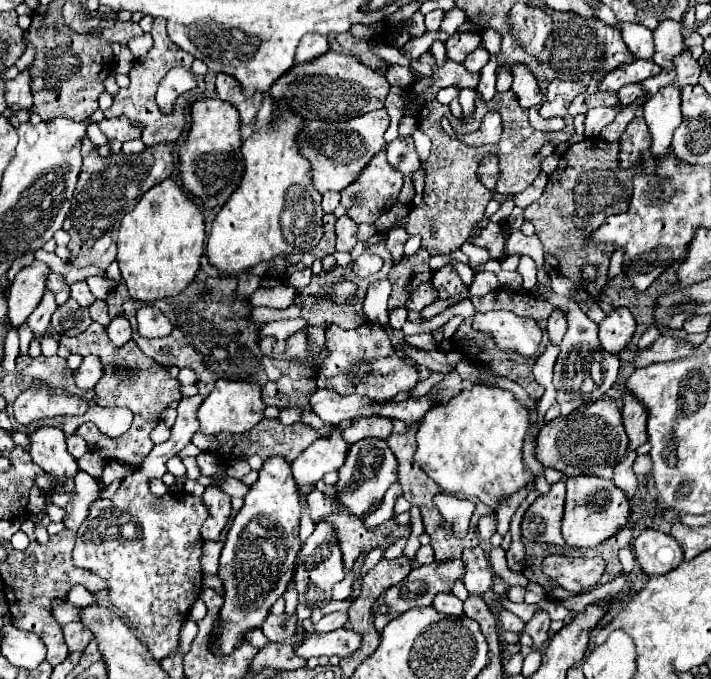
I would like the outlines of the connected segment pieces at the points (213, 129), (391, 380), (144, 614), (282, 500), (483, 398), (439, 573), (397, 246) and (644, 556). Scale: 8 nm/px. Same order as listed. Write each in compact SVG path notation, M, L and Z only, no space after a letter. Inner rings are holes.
M201 99L193 105L191 111L193 125L187 137L187 143L179 149L181 165L181 185L183 189L191 191L195 197L201 199L203 207L213 209L221 207L231 193L239 187L239 181L243 177L243 157L241 157L241 121L239 111L221 99Z
M365 323L357 329L341 329L337 325L327 329L327 357L321 363L319 373L319 387L335 389L341 395L367 395L375 401L393 399L399 391L409 391L417 383L415 367L403 363L397 355L393 345L387 339L387 333L377 323Z
M201 395L181 399L171 437L155 445L143 465L123 479L113 499L91 503L89 517L79 527L73 549L75 565L99 573L109 583L109 599L145 635L147 649L155 659L177 651L179 629L187 619L189 607L201 593L203 539L199 529L207 519L207 509L201 497L189 493L153 495L149 491L149 479L163 477L167 459L191 443L193 433L199 431L197 409L203 400Z
M271 457L265 461L259 479L249 487L245 505L231 523L221 553L219 577L225 587L225 605L221 609L221 635L215 639L217 653L231 653L245 633L253 627L261 627L269 615L271 605L283 597L287 583L293 577L295 557L299 553L299 491L291 477L291 465L283 457Z
M471 385L471 389L463 389L457 397L449 401L447 407L437 405L425 417L417 431L417 453L415 461L423 467L423 471L445 491L463 497L477 497L492 509L493 516L485 516L478 522L479 537L489 541L496 532L497 505L509 499L519 489L527 487L533 481L533 473L523 463L523 441L529 429L529 411L513 397L511 391L487 387L487 385Z
M461 559L457 561L447 561L447 563L431 563L431 565L421 565L419 569L413 569L409 573L409 577L405 577L399 585L393 585L391 589L387 589L373 605L373 613L375 613L375 629L383 631L385 625L395 619L397 615L415 609L415 607L427 607L433 603L435 593L443 593L443 591L451 591L455 581L461 581L465 573L465 563Z
M399 225L393 227L393 229L387 233L387 249L391 251L395 263L401 261L401 257L403 257L403 247L405 247L407 239L409 239L409 233L407 233L403 227L399 227Z
M645 529L635 537L637 561L649 577L659 577L673 571L683 561L683 549L679 543L661 531Z

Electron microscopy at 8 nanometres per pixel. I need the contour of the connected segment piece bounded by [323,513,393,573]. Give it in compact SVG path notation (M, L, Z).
M331 513L323 521L329 521L337 529L339 545L343 551L343 561L347 573L359 559L359 555L369 553L375 547L387 547L391 541L387 539L391 523L381 523L377 527L367 527L363 519L357 517L347 517L347 513Z

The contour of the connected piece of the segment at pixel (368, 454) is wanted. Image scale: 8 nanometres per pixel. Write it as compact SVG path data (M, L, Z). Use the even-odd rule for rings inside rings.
M363 439L351 445L345 465L339 469L339 481L335 483L335 499L347 505L351 513L363 517L363 513L397 481L397 459L383 439Z

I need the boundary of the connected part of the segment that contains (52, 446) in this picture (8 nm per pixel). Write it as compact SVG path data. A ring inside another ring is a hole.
M41 427L29 435L31 457L47 473L55 477L73 478L79 471L77 461L65 449L65 435L55 427Z

